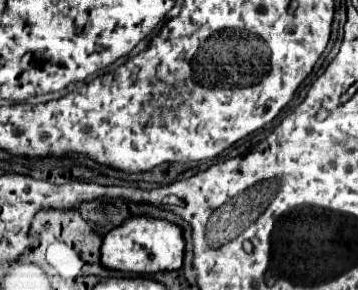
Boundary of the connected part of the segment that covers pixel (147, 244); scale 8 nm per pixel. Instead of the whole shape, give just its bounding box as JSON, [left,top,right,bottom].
[101,216,185,272]

